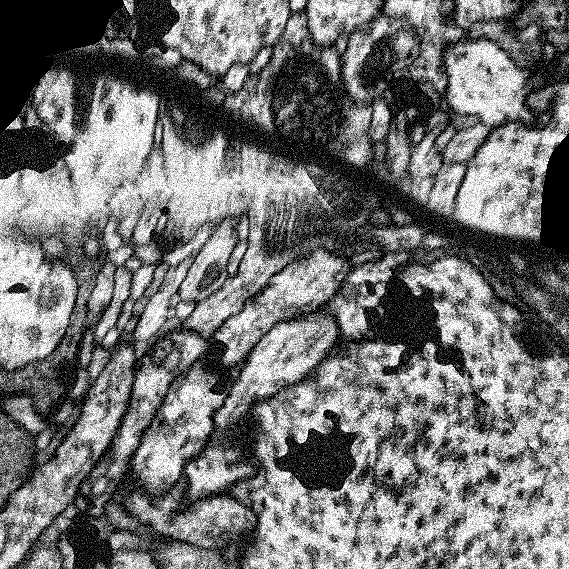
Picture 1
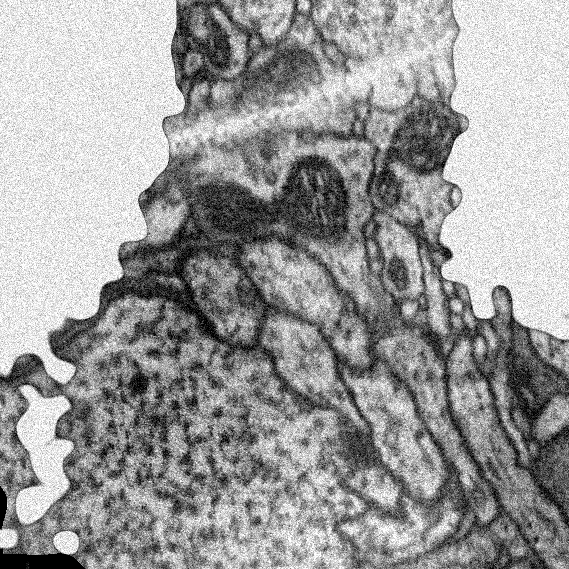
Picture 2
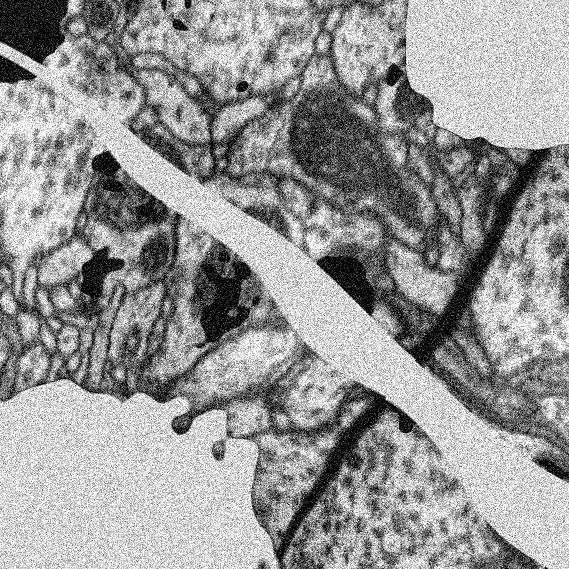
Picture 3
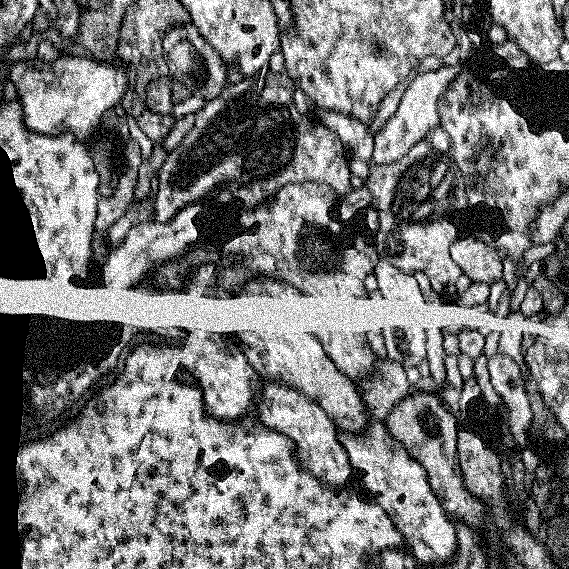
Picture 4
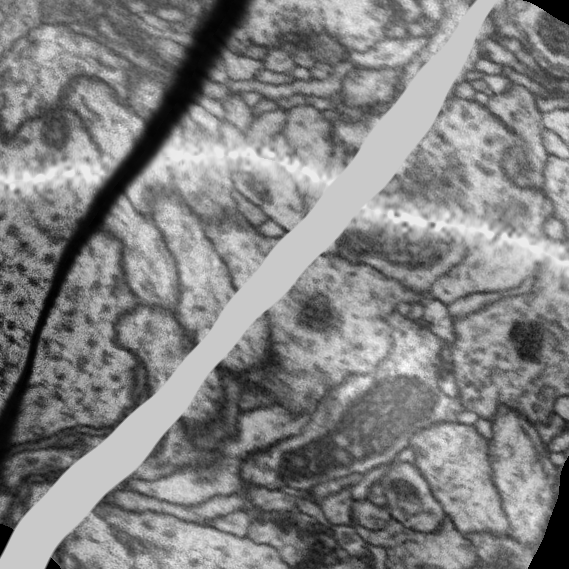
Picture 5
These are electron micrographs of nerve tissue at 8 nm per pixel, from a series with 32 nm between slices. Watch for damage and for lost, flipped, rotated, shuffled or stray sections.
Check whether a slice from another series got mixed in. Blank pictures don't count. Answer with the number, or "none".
none

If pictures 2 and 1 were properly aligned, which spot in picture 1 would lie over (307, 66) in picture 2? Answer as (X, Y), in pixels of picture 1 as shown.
(286, 74)

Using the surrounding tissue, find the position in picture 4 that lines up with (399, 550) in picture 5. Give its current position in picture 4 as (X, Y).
(139, 53)

